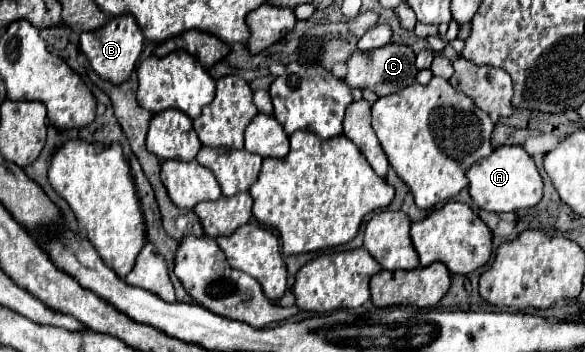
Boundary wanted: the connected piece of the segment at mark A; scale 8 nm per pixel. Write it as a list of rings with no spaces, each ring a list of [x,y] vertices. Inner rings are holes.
[[[507,145],[493,149],[487,159],[471,165],[467,171],[469,195],[479,209],[493,213],[507,213],[517,209],[533,207],[543,197],[543,181],[531,159],[531,155],[521,145]]]

